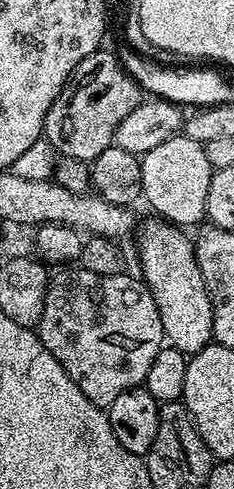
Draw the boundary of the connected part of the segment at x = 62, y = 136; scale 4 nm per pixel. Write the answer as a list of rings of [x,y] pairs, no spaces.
[[[100,50],[89,54],[68,78],[66,86],[57,94],[45,118],[43,136],[60,157],[80,162],[90,162],[101,150],[115,143],[117,126],[145,98],[137,81],[123,68],[114,51]]]

